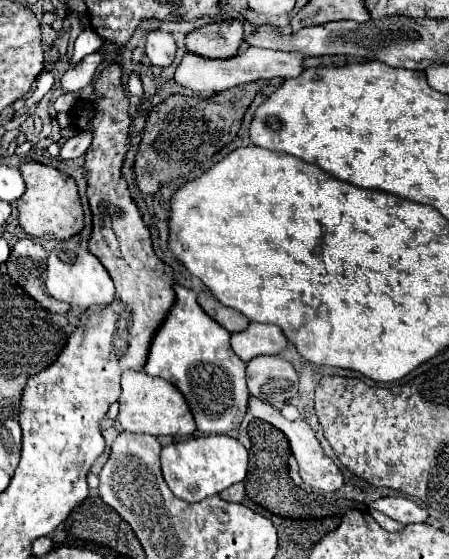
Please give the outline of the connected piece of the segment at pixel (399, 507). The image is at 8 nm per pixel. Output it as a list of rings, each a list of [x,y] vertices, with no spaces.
[[[386,496],[386,498],[374,500],[374,502],[370,502],[370,508],[378,510],[402,524],[418,524],[418,522],[426,522],[426,518],[428,518],[428,512],[424,508],[420,508],[416,502],[402,498],[402,496],[398,496],[398,498]]]

